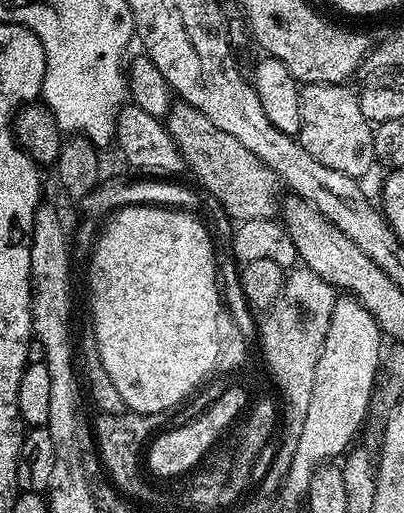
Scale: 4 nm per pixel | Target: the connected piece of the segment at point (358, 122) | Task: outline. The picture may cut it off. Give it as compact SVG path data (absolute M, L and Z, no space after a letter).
M347 84L306 85L301 88L302 127L298 140L302 148L318 159L318 163L334 167L334 171L342 171L342 175L360 179L363 173L374 169L374 125L366 119L366 115L362 115L359 92L348 88Z

